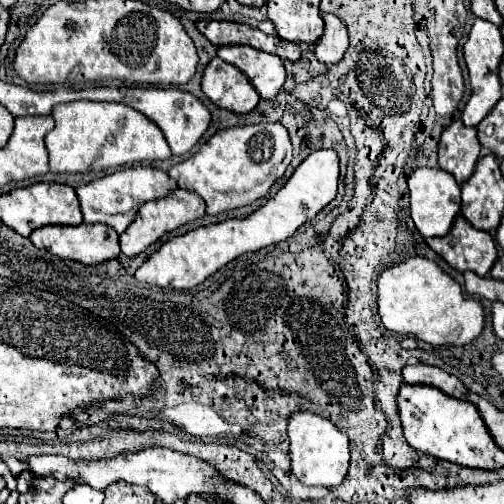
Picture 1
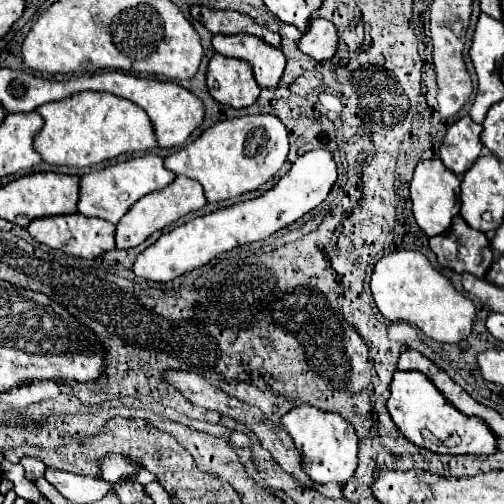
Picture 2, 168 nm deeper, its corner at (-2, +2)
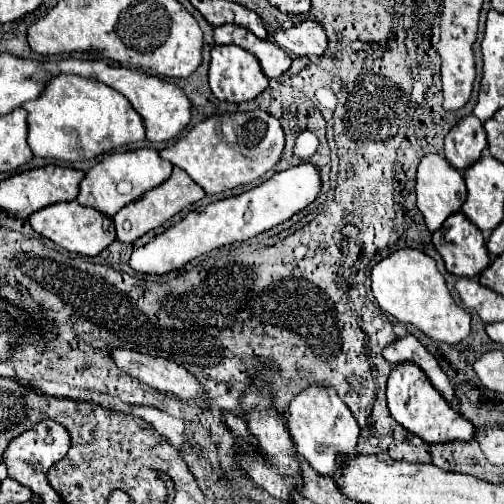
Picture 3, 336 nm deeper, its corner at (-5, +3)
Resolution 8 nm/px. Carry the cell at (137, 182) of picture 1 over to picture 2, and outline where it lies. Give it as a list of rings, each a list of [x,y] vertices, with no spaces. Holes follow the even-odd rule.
[[[149,154],[135,156],[127,162],[119,162],[115,166],[103,168],[99,172],[85,174],[81,178],[79,212],[83,216],[95,216],[95,218],[109,220],[111,224],[117,224],[139,198],[143,198],[149,192],[155,192],[155,190],[169,186],[173,180],[175,180],[175,174],[163,166],[161,156],[153,156],[153,154],[151,156]]]

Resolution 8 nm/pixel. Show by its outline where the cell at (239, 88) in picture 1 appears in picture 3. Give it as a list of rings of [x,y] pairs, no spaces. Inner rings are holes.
[[[214,45],[208,75],[210,75],[210,89],[214,97],[222,101],[232,101],[232,103],[254,99],[256,95],[264,93],[270,83],[270,79],[262,73],[258,59],[252,53],[240,49],[238,45]]]

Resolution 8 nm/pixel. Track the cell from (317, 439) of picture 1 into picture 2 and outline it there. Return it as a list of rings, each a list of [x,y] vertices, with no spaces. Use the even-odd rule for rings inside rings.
[[[295,406],[281,418],[283,428],[293,438],[295,448],[301,454],[301,468],[317,484],[345,484],[357,468],[357,436],[353,426],[339,414],[325,412],[313,406]]]

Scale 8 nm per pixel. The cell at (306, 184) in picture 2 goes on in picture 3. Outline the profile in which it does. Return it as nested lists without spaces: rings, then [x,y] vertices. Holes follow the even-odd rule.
[[[302,163],[286,171],[280,171],[254,189],[190,211],[180,223],[156,235],[144,247],[134,249],[130,257],[130,267],[140,273],[168,273],[180,269],[198,255],[204,255],[212,249],[236,241],[246,241],[262,231],[276,227],[278,223],[290,219],[294,213],[308,207],[318,197],[318,191],[320,191],[320,175],[316,165]]]

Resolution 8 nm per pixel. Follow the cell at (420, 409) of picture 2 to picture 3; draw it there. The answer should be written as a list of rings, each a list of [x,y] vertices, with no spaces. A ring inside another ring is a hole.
[[[398,363],[390,377],[388,377],[388,389],[386,389],[386,397],[388,397],[388,409],[390,415],[402,425],[406,427],[410,433],[416,433],[418,437],[422,437],[428,443],[440,443],[440,441],[454,441],[454,439],[472,439],[476,427],[464,419],[460,413],[456,413],[448,401],[432,387],[432,383],[428,381],[428,377],[424,375],[424,371],[410,363]]]

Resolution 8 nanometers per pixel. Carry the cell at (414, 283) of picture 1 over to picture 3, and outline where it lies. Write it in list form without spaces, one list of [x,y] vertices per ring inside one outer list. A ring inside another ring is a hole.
[[[398,249],[396,253],[374,265],[370,279],[378,305],[400,323],[410,323],[430,339],[442,343],[458,343],[470,333],[470,313],[454,303],[434,259],[424,255],[422,251]]]

